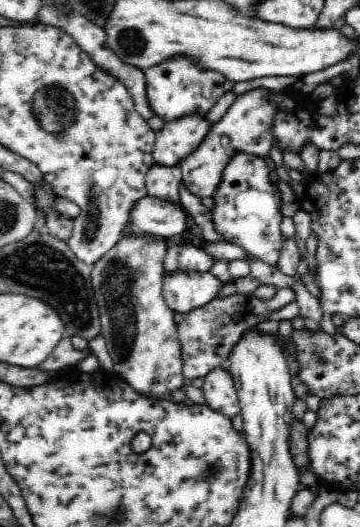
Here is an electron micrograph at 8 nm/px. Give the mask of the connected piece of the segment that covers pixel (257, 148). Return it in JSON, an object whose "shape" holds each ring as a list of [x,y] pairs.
{"shape":[[[259,87],[237,95],[225,115],[208,131],[200,146],[181,161],[181,182],[194,196],[200,199],[211,197],[222,180],[228,162],[238,153],[253,154],[264,160],[269,156],[274,139],[272,118],[276,114],[276,101],[270,99],[270,94],[274,94],[274,91]]]}

